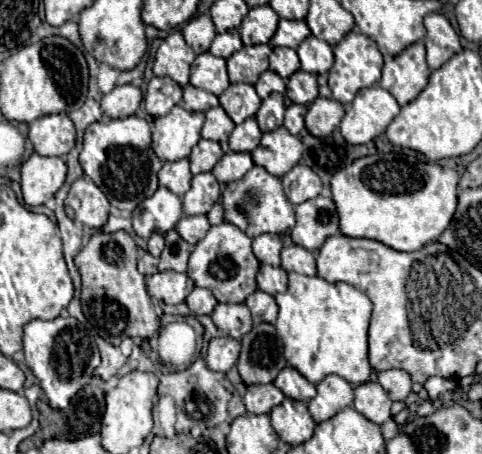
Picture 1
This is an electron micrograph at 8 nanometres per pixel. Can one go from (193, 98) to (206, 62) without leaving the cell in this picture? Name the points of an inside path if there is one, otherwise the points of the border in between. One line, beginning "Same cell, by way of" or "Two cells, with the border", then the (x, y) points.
Two cells, with the border (189, 83), (192, 86), (196, 86), (196, 88), (201, 88), (219, 97)

